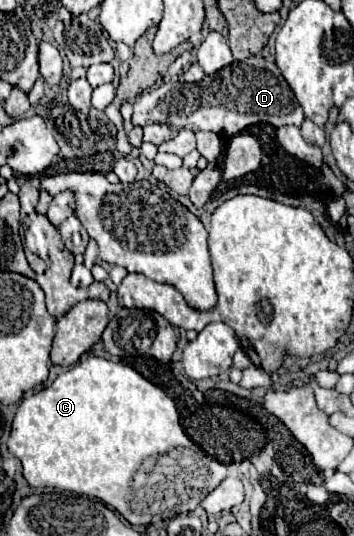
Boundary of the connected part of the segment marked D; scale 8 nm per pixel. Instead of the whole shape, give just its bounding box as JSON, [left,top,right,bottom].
[132,57,304,135]

